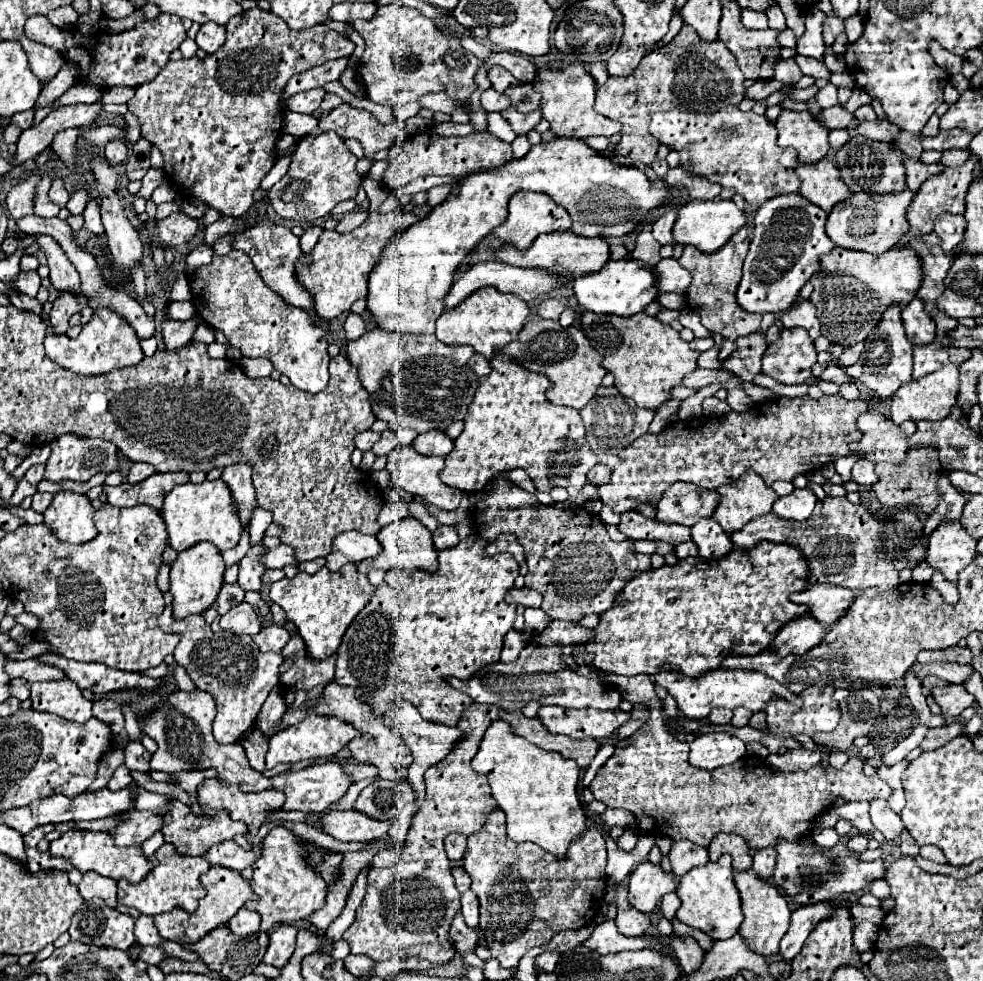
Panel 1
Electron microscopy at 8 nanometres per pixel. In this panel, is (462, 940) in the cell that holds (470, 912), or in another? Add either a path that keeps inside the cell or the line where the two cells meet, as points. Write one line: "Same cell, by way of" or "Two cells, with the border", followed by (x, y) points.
Two cells, with the border (460, 911), (463, 915), (464, 923), (467, 924), (469, 928), (475, 929)

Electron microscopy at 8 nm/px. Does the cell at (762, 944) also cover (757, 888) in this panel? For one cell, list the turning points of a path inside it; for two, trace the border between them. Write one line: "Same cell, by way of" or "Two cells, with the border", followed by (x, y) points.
Same cell, by way of (760, 917)

